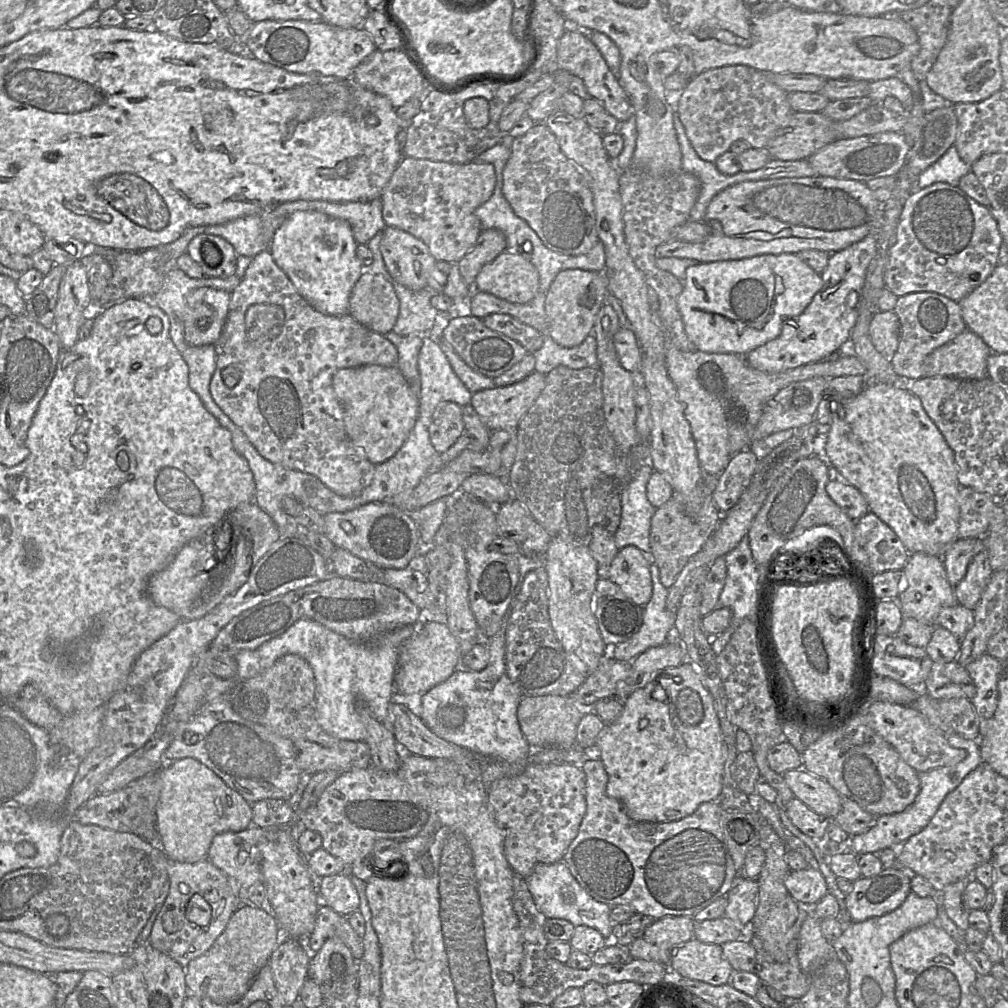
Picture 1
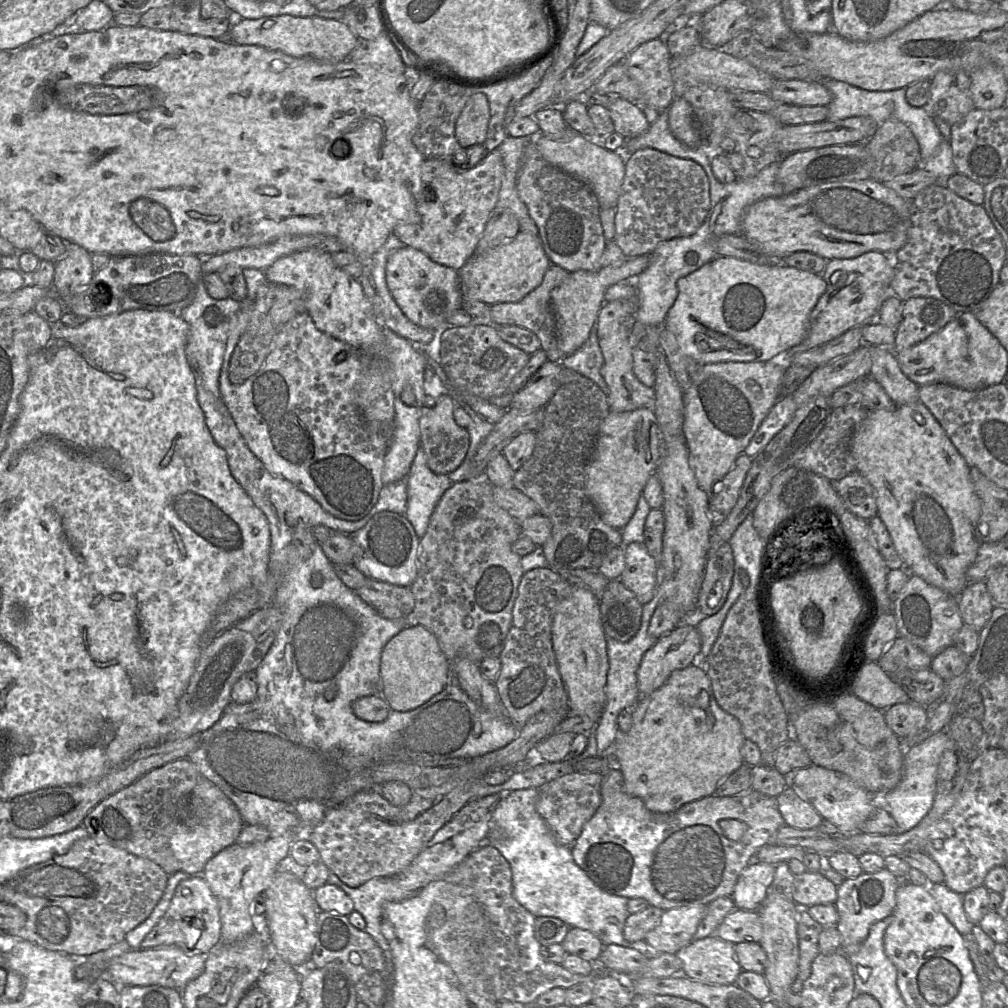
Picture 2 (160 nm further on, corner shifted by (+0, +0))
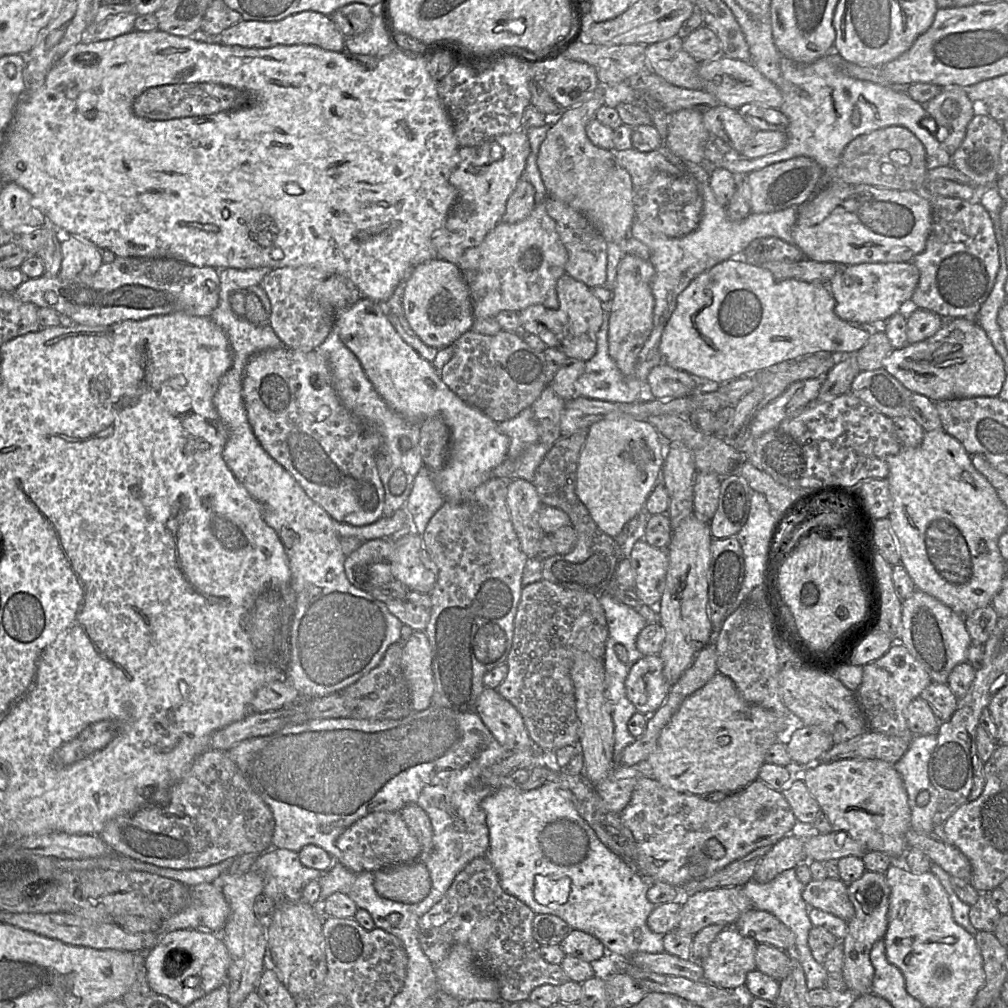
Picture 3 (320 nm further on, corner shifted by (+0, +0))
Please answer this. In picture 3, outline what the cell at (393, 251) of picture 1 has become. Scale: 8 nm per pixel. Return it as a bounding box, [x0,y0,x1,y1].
[402,259,474,349]

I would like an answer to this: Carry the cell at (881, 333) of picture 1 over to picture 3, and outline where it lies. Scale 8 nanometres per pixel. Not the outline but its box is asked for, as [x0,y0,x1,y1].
[658,257,879,384]

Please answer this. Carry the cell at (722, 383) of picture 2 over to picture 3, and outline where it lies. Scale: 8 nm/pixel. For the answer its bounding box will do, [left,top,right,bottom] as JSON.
[693,472,721,522]

